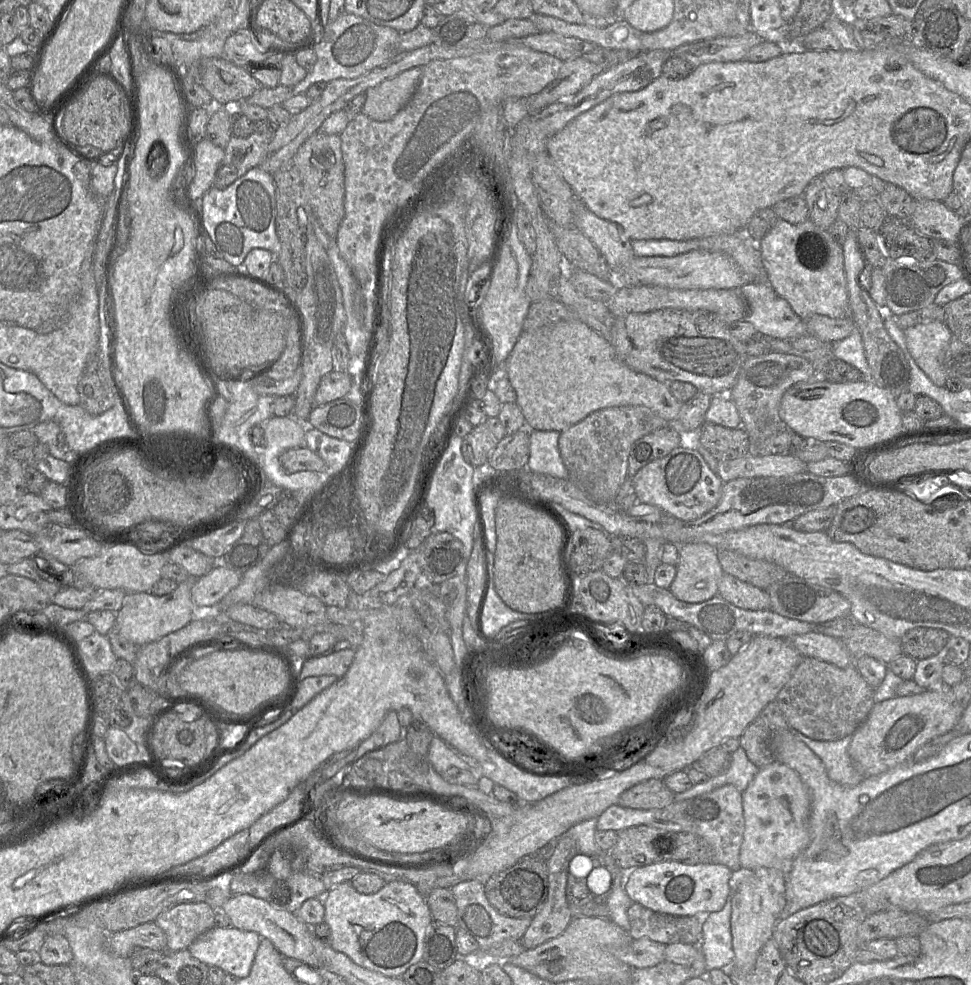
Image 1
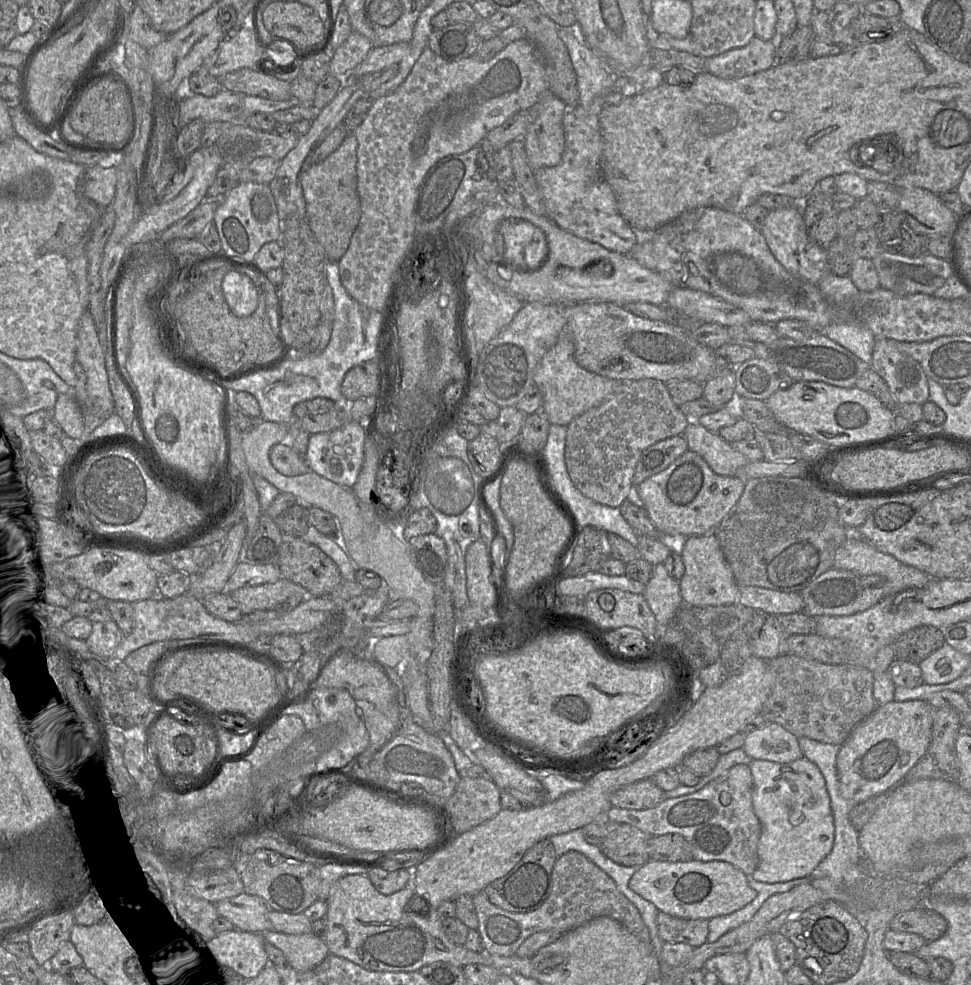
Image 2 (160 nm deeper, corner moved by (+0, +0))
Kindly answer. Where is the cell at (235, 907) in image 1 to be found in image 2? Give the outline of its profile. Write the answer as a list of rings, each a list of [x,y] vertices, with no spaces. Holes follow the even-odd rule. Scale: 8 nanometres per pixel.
[[[242,892],[239,895],[218,901],[214,905],[219,916],[228,919],[235,929],[254,933],[273,930],[268,918],[270,908],[258,896]]]

